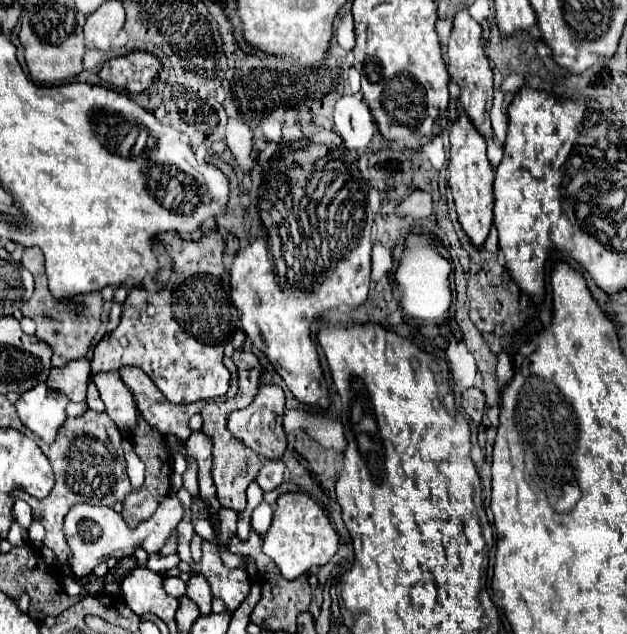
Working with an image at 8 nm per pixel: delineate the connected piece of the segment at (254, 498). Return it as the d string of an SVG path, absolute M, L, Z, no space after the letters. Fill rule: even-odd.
M253 481L253 483L247 487L247 507L245 507L245 509L249 509L249 513L253 513L253 509L255 509L261 501L263 501L261 487L255 485L255 481Z

